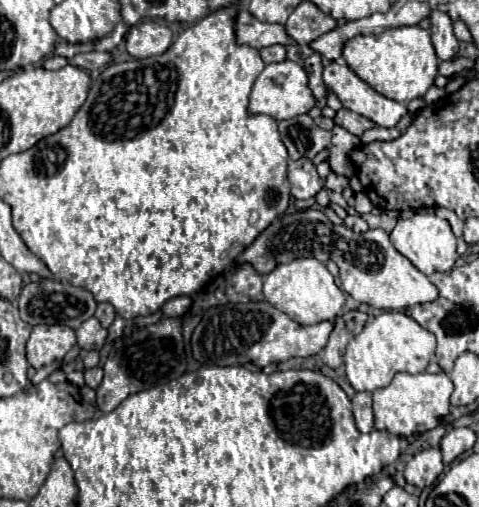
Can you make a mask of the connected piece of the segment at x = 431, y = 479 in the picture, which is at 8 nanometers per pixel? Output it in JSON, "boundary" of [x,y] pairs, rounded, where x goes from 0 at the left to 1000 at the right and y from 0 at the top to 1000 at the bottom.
{"boundary":[[[896,884],[866,895],[846,919],[846,947],[871,963],[887,963],[908,955],[916,935],[925,931],[925,907],[916,884]]]}

